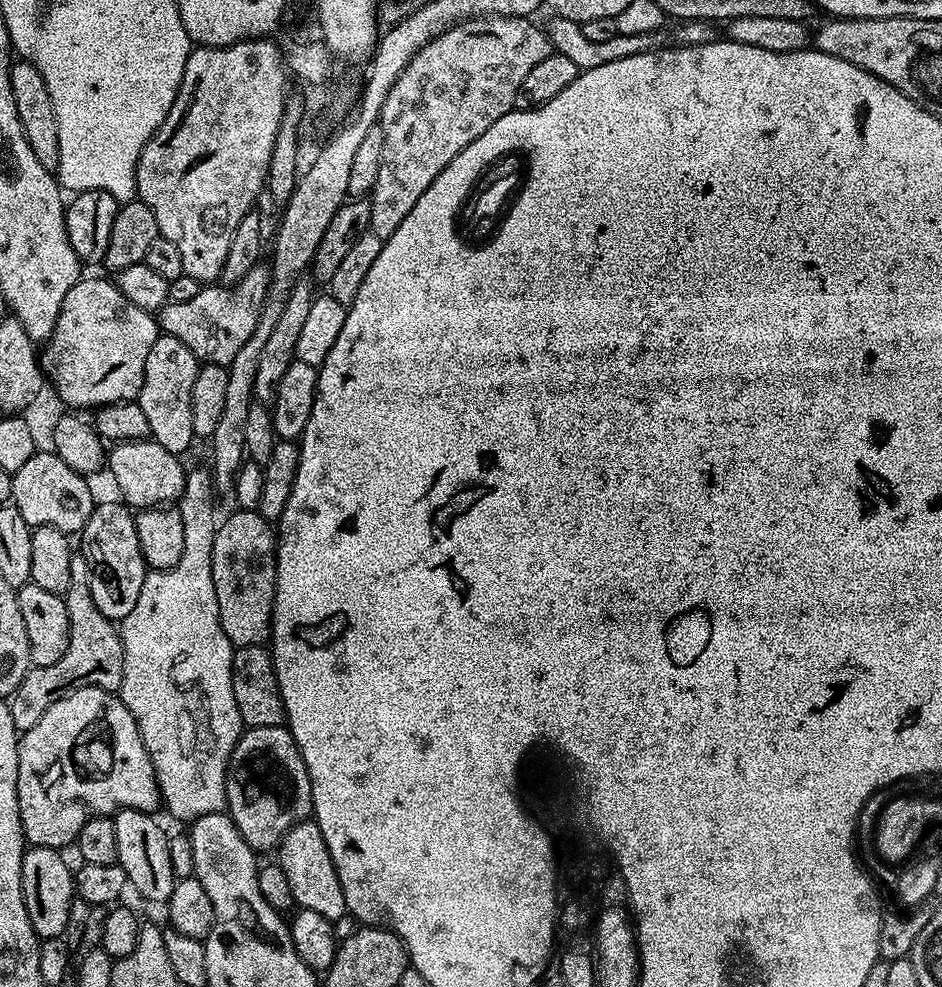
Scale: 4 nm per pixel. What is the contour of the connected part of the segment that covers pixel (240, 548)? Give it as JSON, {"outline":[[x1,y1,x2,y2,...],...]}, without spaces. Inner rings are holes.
{"outline":[[236,510,233,516,219,521,214,538,214,554,210,566,214,570,214,594,218,594,218,618,226,638,236,648,263,645,272,634,272,607,276,593,276,538,273,525,256,510]]}

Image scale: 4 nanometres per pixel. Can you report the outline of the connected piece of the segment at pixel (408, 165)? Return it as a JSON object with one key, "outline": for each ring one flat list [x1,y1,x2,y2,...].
{"outline":[[484,16,462,21,422,46,418,54,402,70,386,102,382,102,379,126,382,130,382,167,378,170,378,182,374,182,370,193,370,230,379,240,388,240,402,218,414,210,414,202,426,194,426,186,478,138,485,130,490,130,498,118,516,108,516,95,526,79,526,74,542,62,542,58,552,55,554,49,548,41,548,33,533,21,522,17]]}

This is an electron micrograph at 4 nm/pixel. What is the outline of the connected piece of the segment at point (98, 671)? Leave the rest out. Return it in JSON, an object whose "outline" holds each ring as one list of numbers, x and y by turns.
{"outline":[[74,554,70,558,70,590,66,590,63,598,66,614,70,614,70,646,66,646,66,654,62,654,54,666,29,667,18,690,12,693,8,709,20,734,38,726,38,718,42,718,58,698,74,690,101,688,116,694,122,686,124,647,117,625,94,606,94,594,90,594,90,566,86,566,86,558,82,555]]}

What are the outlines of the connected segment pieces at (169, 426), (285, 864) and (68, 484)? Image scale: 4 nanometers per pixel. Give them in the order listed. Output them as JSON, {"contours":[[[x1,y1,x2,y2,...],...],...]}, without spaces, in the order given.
{"contours":[[[157,335,154,346,150,346,150,354,146,354,146,370,142,378,142,390,138,402,142,406,142,414,146,414,146,422,150,422,152,431,151,439,158,442,158,446,166,446,166,450,177,454,184,454,184,451,194,443,194,422,190,422,190,390,194,390,194,378,198,361,178,338]],[[315,819,301,820,292,825,278,845,278,863,285,871,290,882,290,893,300,908,314,910,314,914,322,914,322,918,333,922,345,919,348,907,346,898,342,898,342,882,338,882,338,870,334,870,334,862,330,858,330,850,326,846,326,838,322,838,322,830]],[[37,450,17,472,12,473,11,503,26,518,31,529,54,526,69,534,83,532,94,507,92,488,80,472,70,470,51,450]]]}

